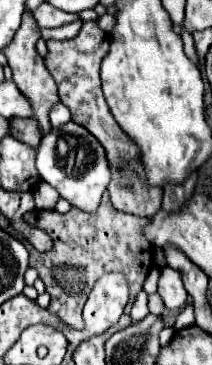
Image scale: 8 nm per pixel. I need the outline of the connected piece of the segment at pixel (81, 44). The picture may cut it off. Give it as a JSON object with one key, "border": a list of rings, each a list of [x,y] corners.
{"border":[[[84,21],[80,33],[74,39],[46,41],[46,45],[48,45],[48,53],[44,61],[46,61],[46,69],[50,71],[50,75],[58,85],[60,101],[70,109],[72,121],[76,121],[78,125],[84,125],[102,143],[106,151],[106,159],[112,173],[112,179],[108,185],[112,205],[118,211],[140,215],[140,217],[156,215],[162,203],[162,189],[148,185],[140,149],[116,123],[100,87],[100,61],[108,53],[108,45],[110,45],[108,35],[98,27],[96,21]]]}

